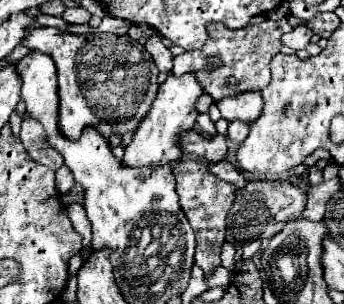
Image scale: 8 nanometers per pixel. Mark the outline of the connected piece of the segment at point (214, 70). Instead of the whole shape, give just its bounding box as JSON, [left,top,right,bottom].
[172,19,292,101]

